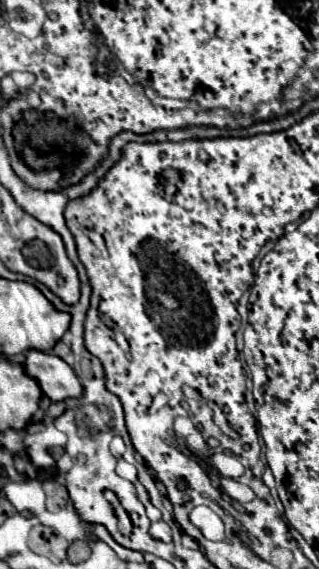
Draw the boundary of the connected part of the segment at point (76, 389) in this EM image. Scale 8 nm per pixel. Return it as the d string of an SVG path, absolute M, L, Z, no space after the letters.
M30 350L24 360L24 372L40 384L52 402L82 396L82 384L74 370L54 354Z

